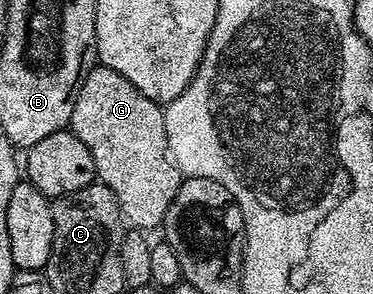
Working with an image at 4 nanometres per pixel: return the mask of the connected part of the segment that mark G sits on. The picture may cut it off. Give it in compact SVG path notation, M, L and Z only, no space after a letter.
M98 63L88 71L76 95L68 129L92 151L97 180L116 195L123 218L141 231L159 228L184 180L170 158L163 106L137 91L124 75Z

